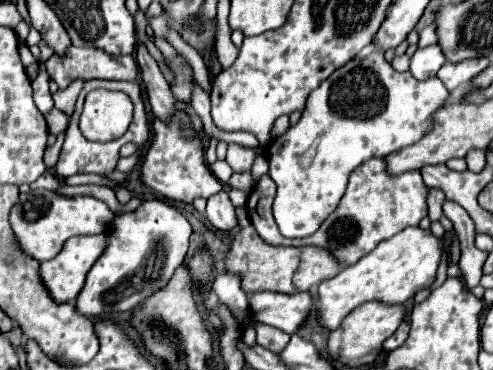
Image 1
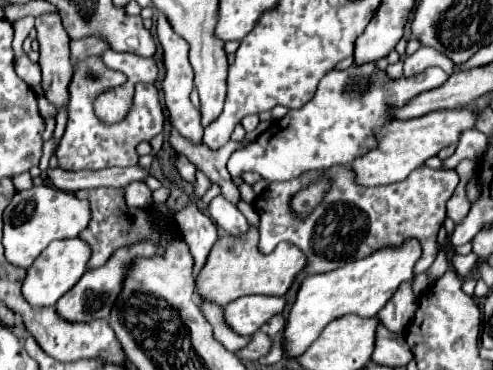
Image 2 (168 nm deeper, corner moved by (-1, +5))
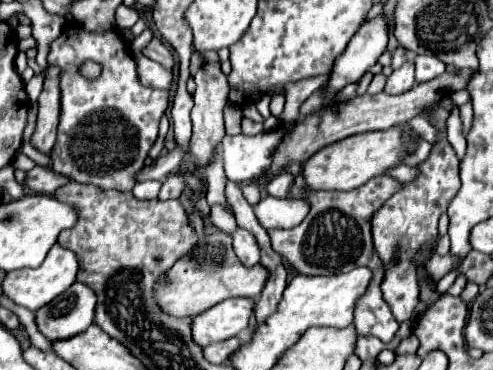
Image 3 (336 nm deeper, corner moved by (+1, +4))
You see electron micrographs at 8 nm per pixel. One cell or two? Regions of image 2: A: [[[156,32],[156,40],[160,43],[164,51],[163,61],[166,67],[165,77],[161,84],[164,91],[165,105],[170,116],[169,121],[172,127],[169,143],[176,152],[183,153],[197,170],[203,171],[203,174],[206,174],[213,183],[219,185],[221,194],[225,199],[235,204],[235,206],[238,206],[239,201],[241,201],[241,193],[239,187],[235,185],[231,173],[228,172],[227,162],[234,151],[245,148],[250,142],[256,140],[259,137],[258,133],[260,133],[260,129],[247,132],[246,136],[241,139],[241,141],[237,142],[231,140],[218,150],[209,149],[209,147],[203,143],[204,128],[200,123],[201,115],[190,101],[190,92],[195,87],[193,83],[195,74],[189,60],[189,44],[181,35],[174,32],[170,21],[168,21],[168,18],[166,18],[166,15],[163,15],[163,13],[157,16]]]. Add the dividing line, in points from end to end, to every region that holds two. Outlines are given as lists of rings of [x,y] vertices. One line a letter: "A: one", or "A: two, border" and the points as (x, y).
A: two, border (172, 128), (192, 143), (202, 143)

